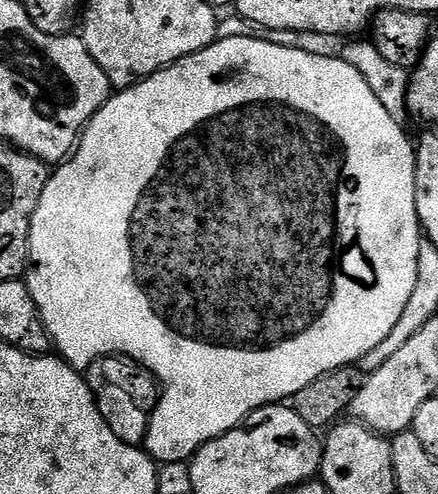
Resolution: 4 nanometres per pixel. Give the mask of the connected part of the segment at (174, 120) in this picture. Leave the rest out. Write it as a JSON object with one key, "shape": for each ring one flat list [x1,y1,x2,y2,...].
{"shape":[[220,38,209,44,202,52,194,52,178,60,174,65,159,70,145,82,131,86,128,90,113,93,105,106,85,126,75,153,49,173,48,183,44,185,44,191,38,200,38,208,30,224,26,271,30,296,34,296,34,304,38,308,42,324,52,337,55,353,71,366,87,368,104,355,127,354,154,373,162,389,159,391,159,402,156,403,152,418,149,420,146,452,157,463,188,462,198,452,198,448,202,448,202,444,230,432,258,408,290,400,295,394,302,392,306,384,318,380,318,376,343,366,356,364,372,348,377,348,378,344,381,344,382,340,393,331,399,317,402,316,403,309,406,308,407,301,410,300,415,281,418,280,419,244,422,239,414,202,416,152,413,143,411,141,408,143,407,136,396,122,399,121,390,112,386,112,386,108,382,108,378,96,370,92,370,86,362,80,362,74,343,58,310,56,310,52,298,52,298,48,281,48,279,44,266,44,266,40,257,38]]}

